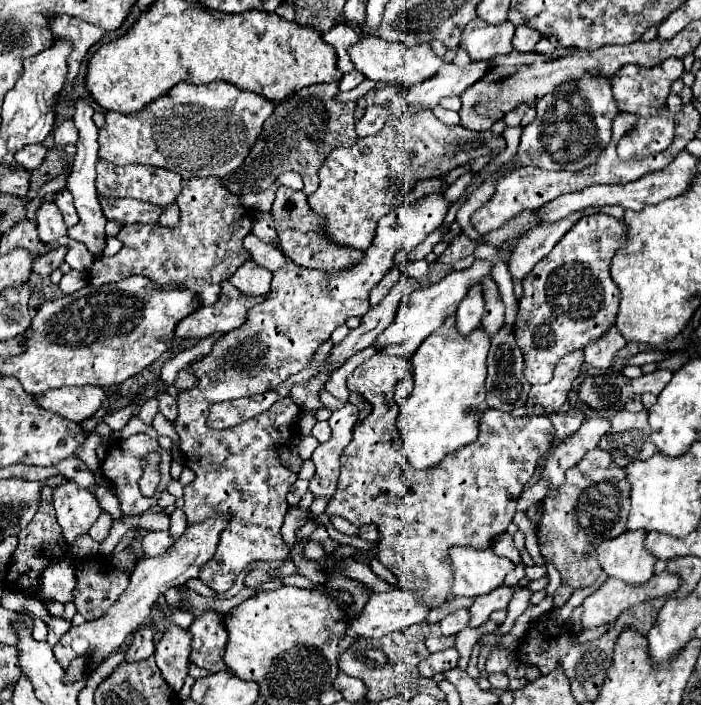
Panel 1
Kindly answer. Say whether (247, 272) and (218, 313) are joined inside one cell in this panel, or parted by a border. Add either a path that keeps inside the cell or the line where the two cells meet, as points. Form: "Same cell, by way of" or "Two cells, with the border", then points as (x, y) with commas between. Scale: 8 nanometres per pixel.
Two cells, with the border (228, 281), (233, 286), (235, 286), (236, 289), (239, 289), (243, 294), (246, 294), (250, 297), (259, 297), (264, 296), (265, 294), (269, 294)

